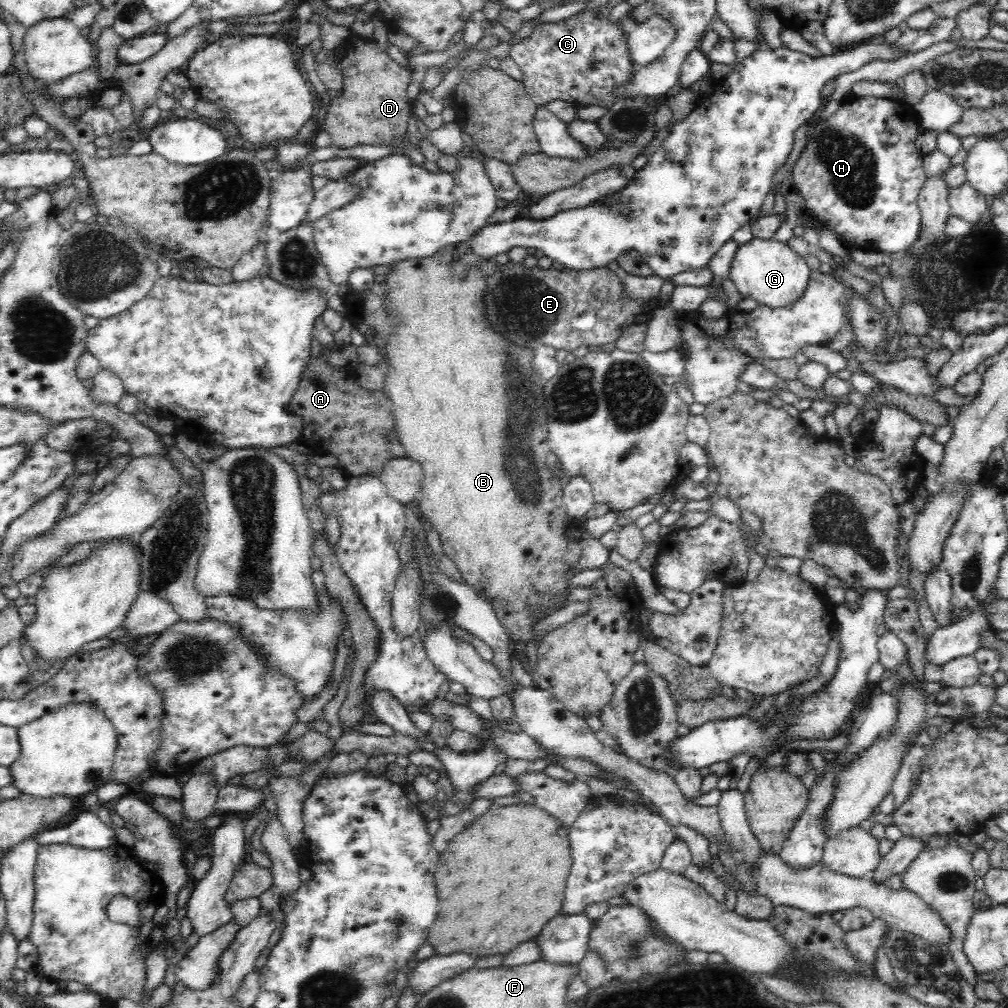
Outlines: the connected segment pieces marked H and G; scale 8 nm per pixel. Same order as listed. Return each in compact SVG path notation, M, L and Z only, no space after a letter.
M847 97L840 109L826 122L814 122L813 128L809 132L808 145L794 166L794 185L791 193L802 195L805 198L805 208L808 215L817 223L828 223L830 228L851 248L873 250L888 256L903 254L916 240L920 230L920 211L917 203L918 195L927 182L924 177L923 158L919 150L915 147L915 140L922 132L916 118L906 119L904 112L900 110L899 102L878 97Z
M752 238L738 246L729 270L737 291L743 298L754 298L759 304L769 307L788 306L802 294L809 279L809 268L805 257L800 257L787 244L770 239Z

